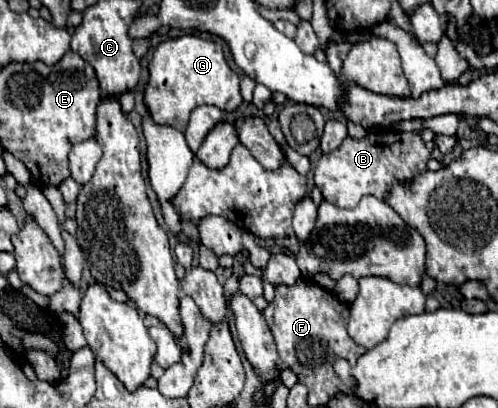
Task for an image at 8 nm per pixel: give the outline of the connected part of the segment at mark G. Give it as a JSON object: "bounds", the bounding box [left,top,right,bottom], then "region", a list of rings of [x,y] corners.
{"bounds":[145,35,241,131],"region":[[[181,35],[157,45],[149,61],[149,83],[145,85],[145,105],[157,125],[171,125],[179,131],[187,127],[189,113],[199,105],[215,105],[221,111],[235,111],[241,105],[239,77],[229,69],[219,43]]]}

